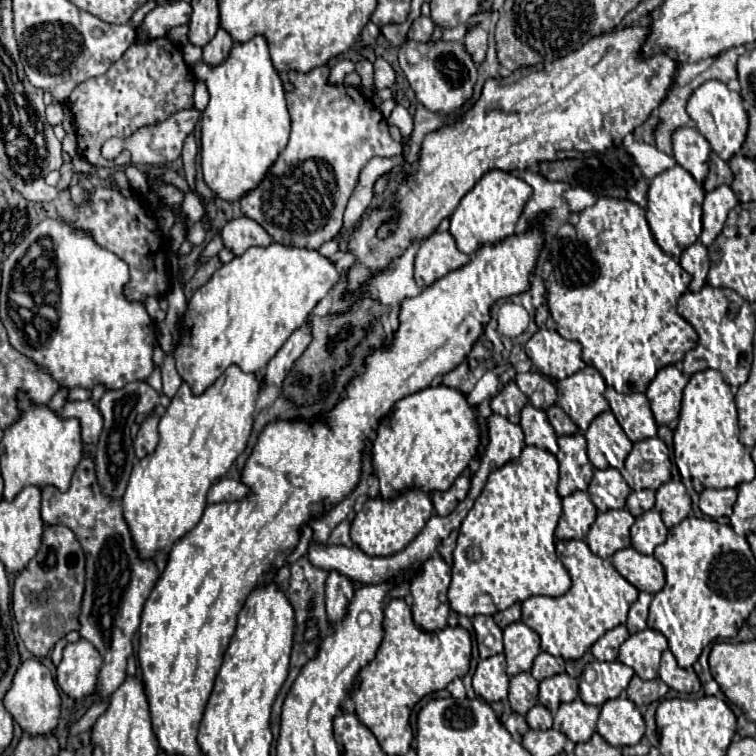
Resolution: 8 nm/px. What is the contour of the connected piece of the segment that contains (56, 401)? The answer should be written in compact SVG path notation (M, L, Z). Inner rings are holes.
M62 387L62 389L60 389L60 391L58 391L58 393L56 393L56 395L50 399L50 403L48 403L48 405L50 405L50 409L54 409L54 411L60 411L60 409L66 405L68 391L70 391L68 387Z

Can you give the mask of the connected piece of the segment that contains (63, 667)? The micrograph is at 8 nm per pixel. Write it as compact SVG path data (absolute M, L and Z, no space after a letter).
M80 637L76 643L68 643L64 647L62 661L56 669L56 683L72 699L84 699L96 691L100 667L102 657L98 649Z

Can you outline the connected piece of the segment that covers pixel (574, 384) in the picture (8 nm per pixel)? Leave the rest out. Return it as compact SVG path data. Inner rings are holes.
M584 367L578 373L556 381L558 405L566 411L572 423L584 433L594 417L608 411L608 401L604 399L606 383L594 367Z

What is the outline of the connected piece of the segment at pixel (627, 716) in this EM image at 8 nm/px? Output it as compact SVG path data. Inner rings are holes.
M624 695L600 707L598 733L614 747L636 745L644 735L644 719L638 707Z

